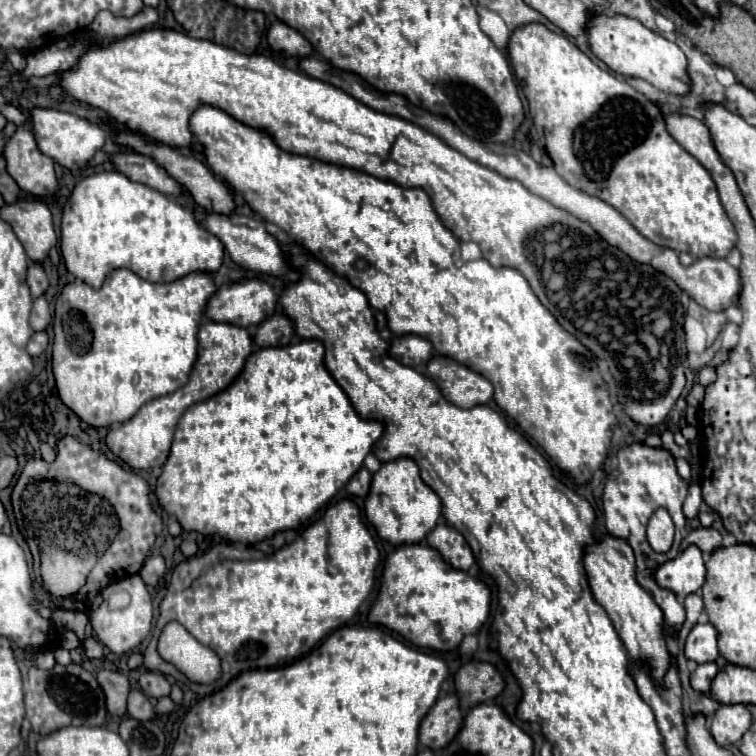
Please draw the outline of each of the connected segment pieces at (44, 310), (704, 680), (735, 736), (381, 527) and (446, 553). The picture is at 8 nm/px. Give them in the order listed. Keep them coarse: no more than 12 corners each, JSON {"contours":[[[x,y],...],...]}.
{"contours":[[[44,296],[34,300],[30,324],[36,332],[48,328],[50,308]],[[714,662],[700,664],[690,674],[694,690],[708,694],[718,672]],[[722,704],[710,720],[720,746],[742,738],[752,716],[744,704]],[[412,458],[384,462],[366,518],[392,544],[418,544],[442,502]],[[438,524],[426,538],[458,570],[474,564],[464,536]]]}

